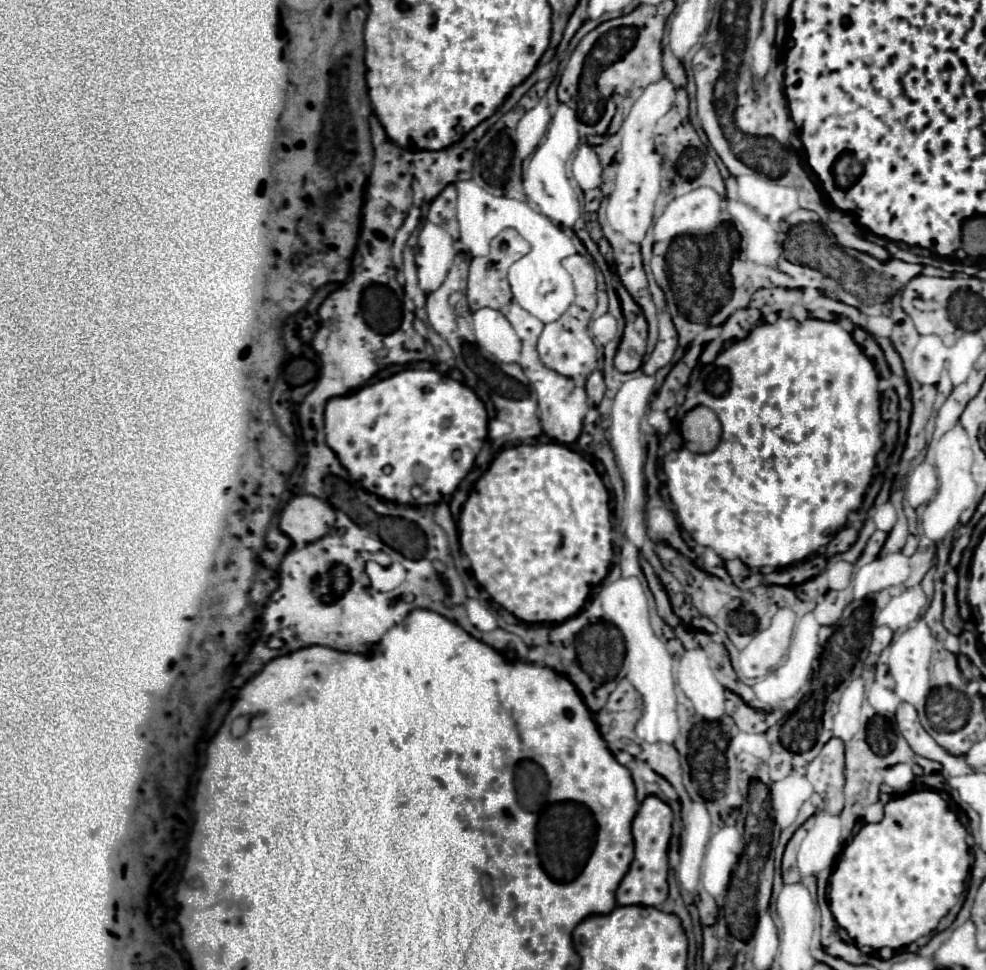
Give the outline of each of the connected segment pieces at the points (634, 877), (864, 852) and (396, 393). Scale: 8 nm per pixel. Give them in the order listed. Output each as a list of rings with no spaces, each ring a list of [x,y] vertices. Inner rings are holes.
[[[650,795],[640,805],[634,823],[632,835],[636,843],[636,857],[618,885],[616,901],[618,905],[648,905],[660,907],[668,897],[668,841],[672,833],[672,809],[658,797]]]
[[[922,789],[922,791],[912,791],[904,797],[896,797],[896,799],[890,799],[886,803],[886,815],[880,823],[868,823],[864,825],[852,839],[852,843],[846,845],[832,877],[830,877],[830,885],[828,885],[828,901],[830,901],[830,911],[836,919],[836,923],[850,935],[850,939],[862,949],[862,947],[870,947],[872,951],[880,951],[882,947],[890,947],[894,951],[898,951],[900,947],[906,947],[910,943],[914,943],[916,939],[920,937],[926,937],[930,935],[940,919],[956,905],[956,901],[960,899],[962,891],[964,891],[964,881],[970,873],[970,857],[968,857],[968,845],[966,845],[966,829],[960,825],[958,817],[954,811],[950,811],[948,803],[940,797],[940,793],[932,791],[932,789]]]
[[[406,369],[374,385],[366,385],[352,395],[332,397],[326,403],[324,421],[326,445],[336,453],[348,473],[368,493],[402,505],[436,505],[450,497],[472,469],[486,441],[488,427],[484,403],[472,389],[438,371],[422,369]],[[456,449],[460,453],[458,461],[454,459]],[[386,465],[392,467],[390,475],[382,471]],[[370,473],[376,481],[370,481]],[[412,487],[422,489],[418,499],[412,495]]]

